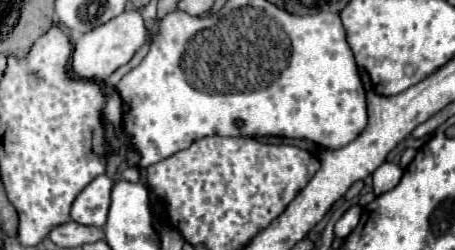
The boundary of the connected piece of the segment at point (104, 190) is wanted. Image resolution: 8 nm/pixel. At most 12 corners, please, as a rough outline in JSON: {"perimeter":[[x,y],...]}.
{"perimeter":[[94,178],[74,200],[72,220],[104,226],[114,180]]}

